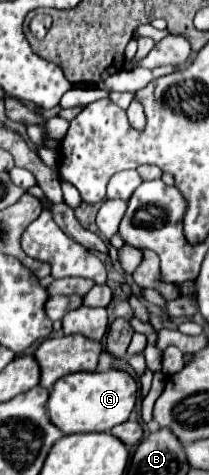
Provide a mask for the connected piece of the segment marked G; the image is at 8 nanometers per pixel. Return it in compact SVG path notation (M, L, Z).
M117 369L105 373L71 373L61 377L47 399L49 421L63 433L89 433L89 431L109 431L111 427L125 423L137 401L137 383L135 379Z

